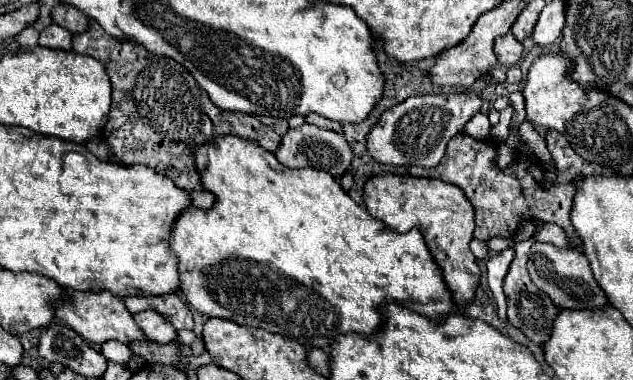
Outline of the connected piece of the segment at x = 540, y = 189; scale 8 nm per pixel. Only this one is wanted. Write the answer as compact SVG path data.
M550 130L544 140L550 150L554 168L556 168L556 180L550 186L546 186L548 178L546 178L546 168L542 162L538 162L532 156L518 150L514 156L514 164L510 164L508 168L498 168L496 166L498 144L492 138L476 140L468 134L458 134L448 142L446 154L438 166L434 166L430 170L424 170L420 166L412 166L410 174L412 176L426 176L426 178L440 178L444 182L454 182L456 186L460 186L474 204L474 212L476 212L474 238L478 238L478 240L486 242L494 236L514 238L516 232L520 230L522 222L554 222L566 230L566 234L570 236L570 240L578 248L578 242L576 242L578 232L574 230L574 226L570 222L572 200L576 194L574 182L576 182L576 178L584 178L584 176L594 176L594 174L602 174L602 176L608 174L610 176L616 172L612 172L610 168L606 170L606 168L600 168L598 164L582 160L572 150L568 140L556 130Z

